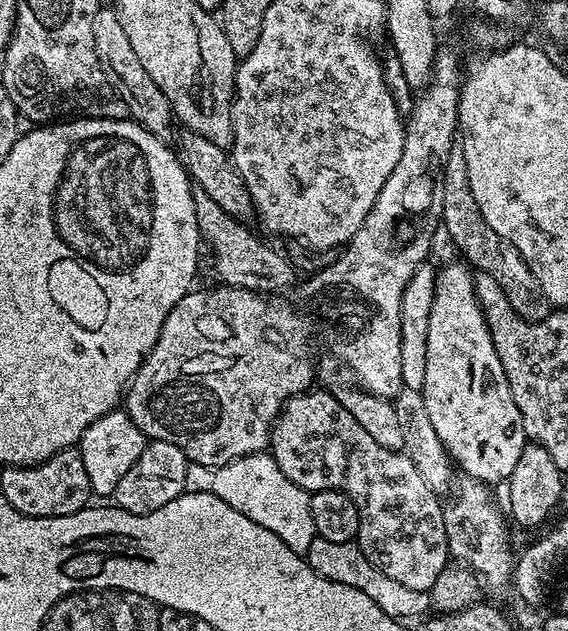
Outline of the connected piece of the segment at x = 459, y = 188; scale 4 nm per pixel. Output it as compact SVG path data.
M463 141L453 142L450 156L444 166L443 172L443 216L441 223L447 230L451 240L462 250L463 257L469 265L478 269L498 281L503 292L510 301L511 307L523 319L530 322L545 321L551 313L552 305L548 297L542 292L532 269L522 260L521 254L509 241L499 236L486 223L485 218L478 208L478 202L474 198L474 192L470 189L469 172L466 165L466 154Z

